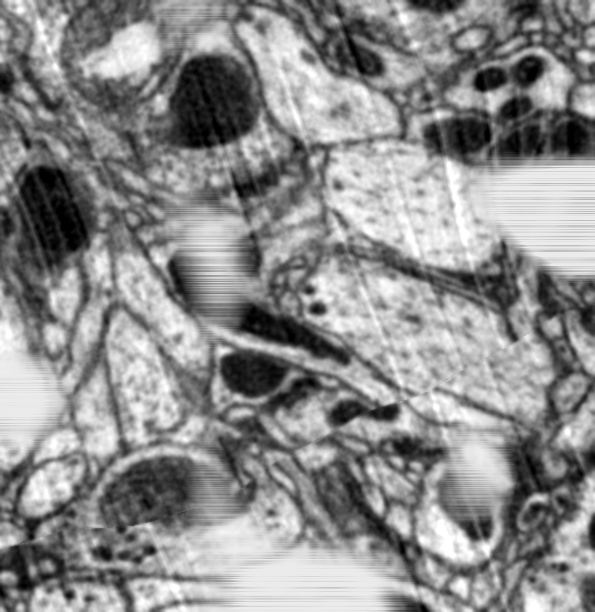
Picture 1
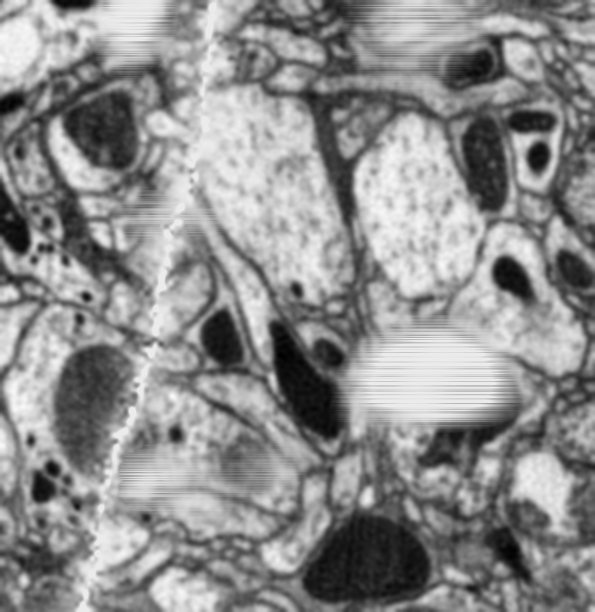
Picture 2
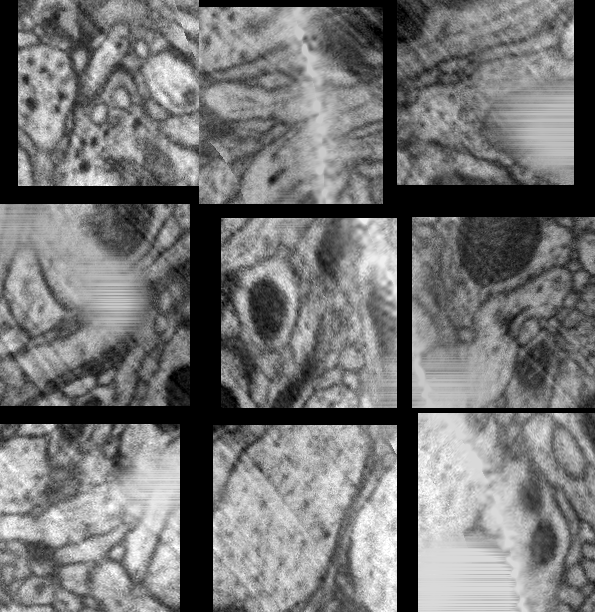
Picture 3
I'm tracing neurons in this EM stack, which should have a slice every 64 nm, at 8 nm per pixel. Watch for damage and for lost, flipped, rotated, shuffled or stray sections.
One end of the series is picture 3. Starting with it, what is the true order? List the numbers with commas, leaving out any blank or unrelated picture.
3, 1, 2

